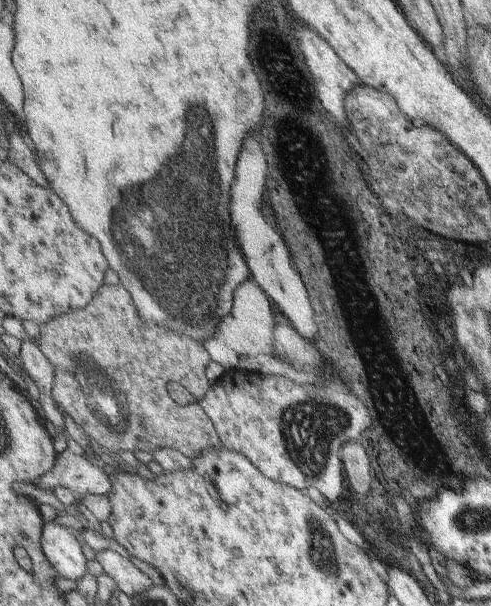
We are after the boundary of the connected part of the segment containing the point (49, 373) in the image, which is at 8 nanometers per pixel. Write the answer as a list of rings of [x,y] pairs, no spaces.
[[[27,342],[23,347],[22,362],[25,371],[35,382],[39,389],[40,401],[43,401],[43,410],[56,429],[60,429],[68,438],[68,449],[73,449],[79,455],[86,454],[84,448],[79,445],[66,429],[65,419],[58,409],[53,396],[53,384],[56,383],[57,369],[53,361],[45,355],[45,351],[35,343]]]

